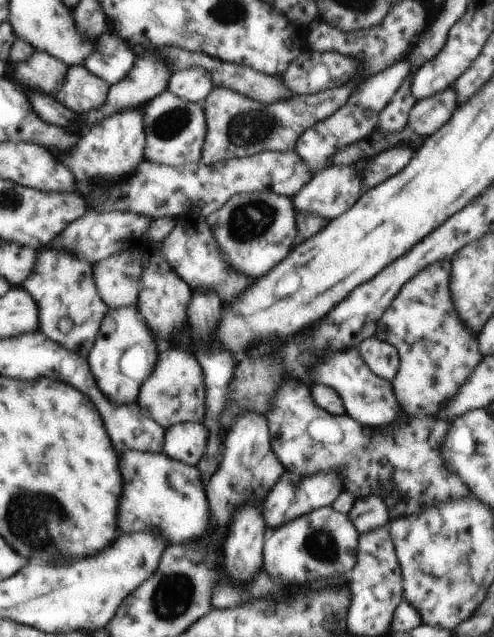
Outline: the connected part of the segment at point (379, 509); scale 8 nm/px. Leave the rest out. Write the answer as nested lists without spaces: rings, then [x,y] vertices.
[[[380,497],[356,499],[352,511],[348,514],[360,535],[386,525],[390,519],[388,509],[384,507],[384,501]]]

